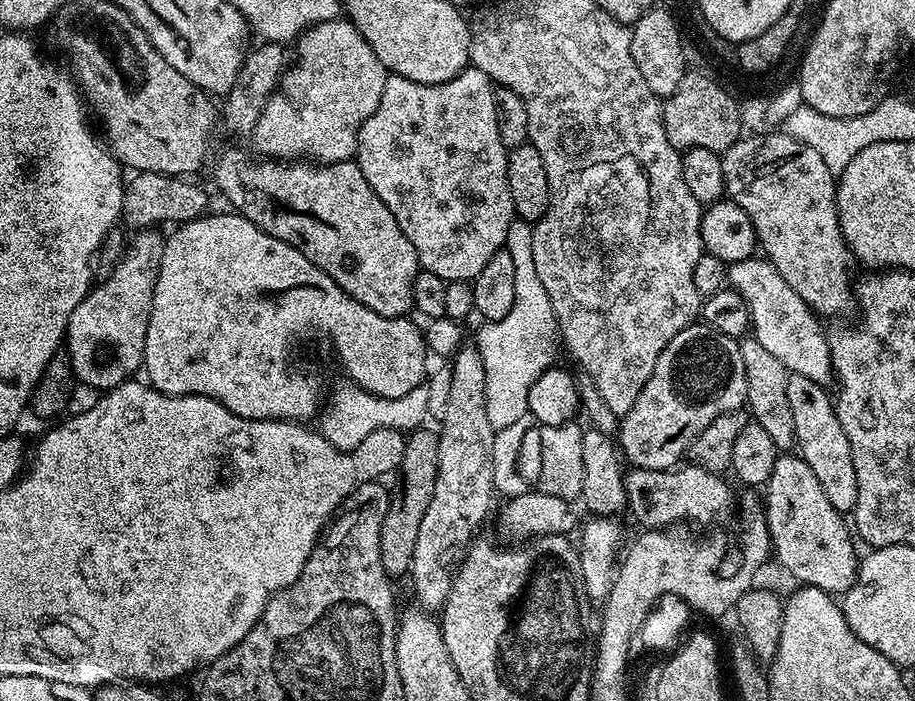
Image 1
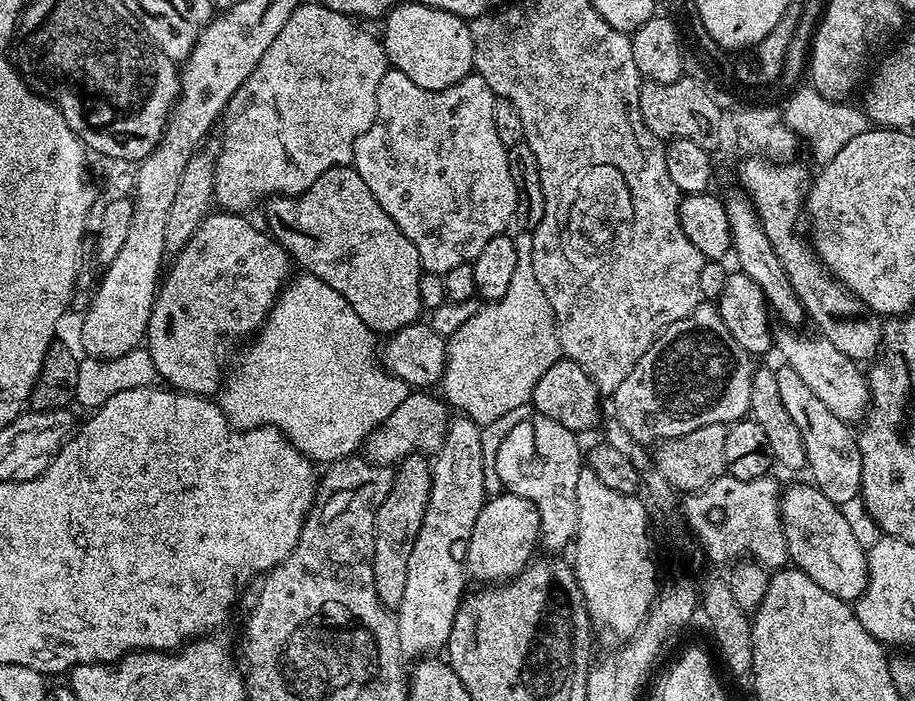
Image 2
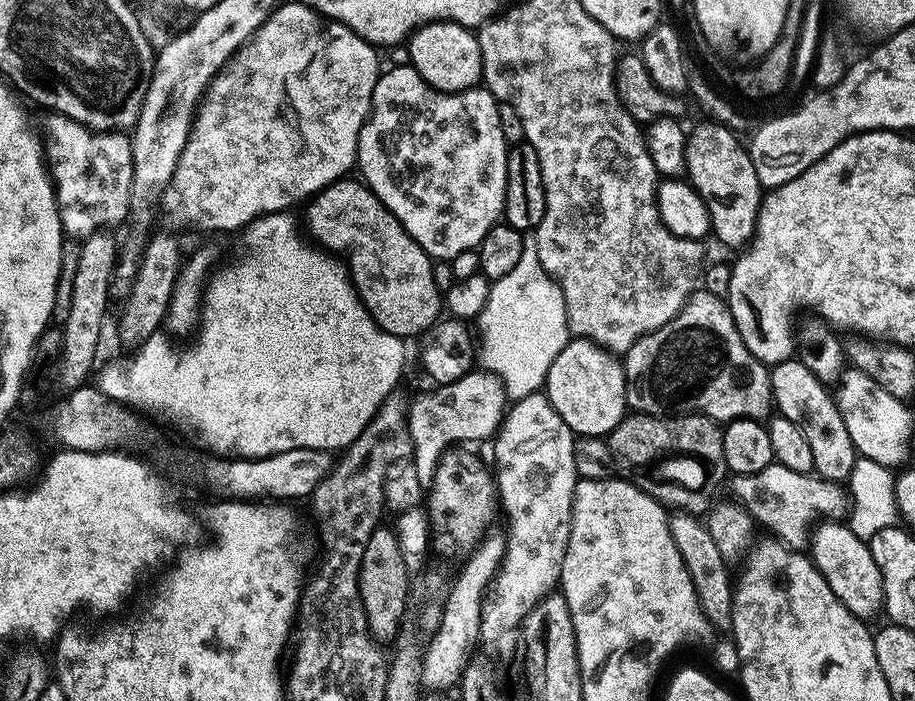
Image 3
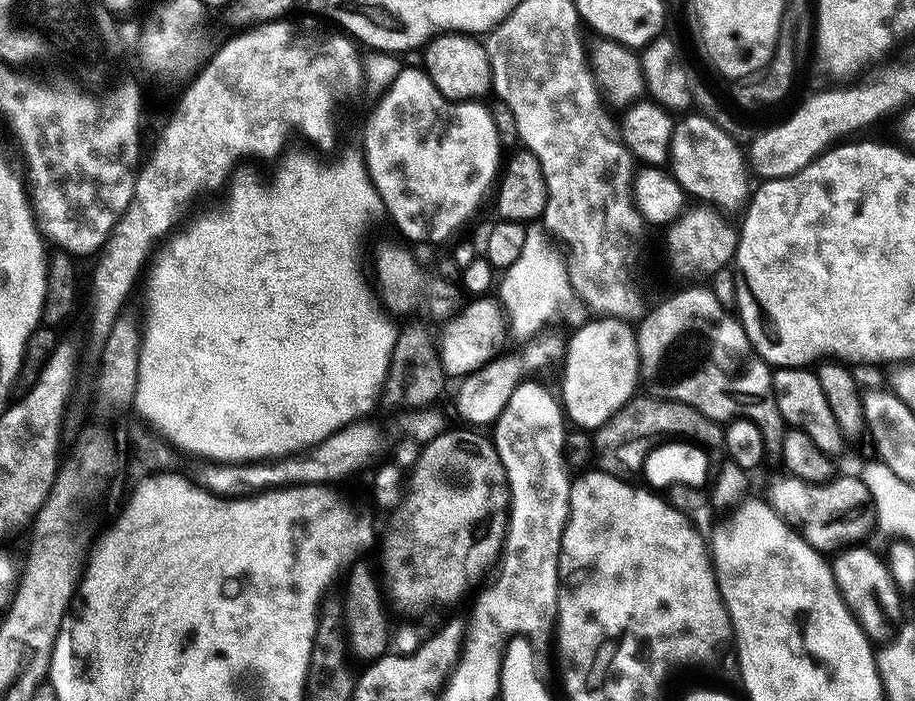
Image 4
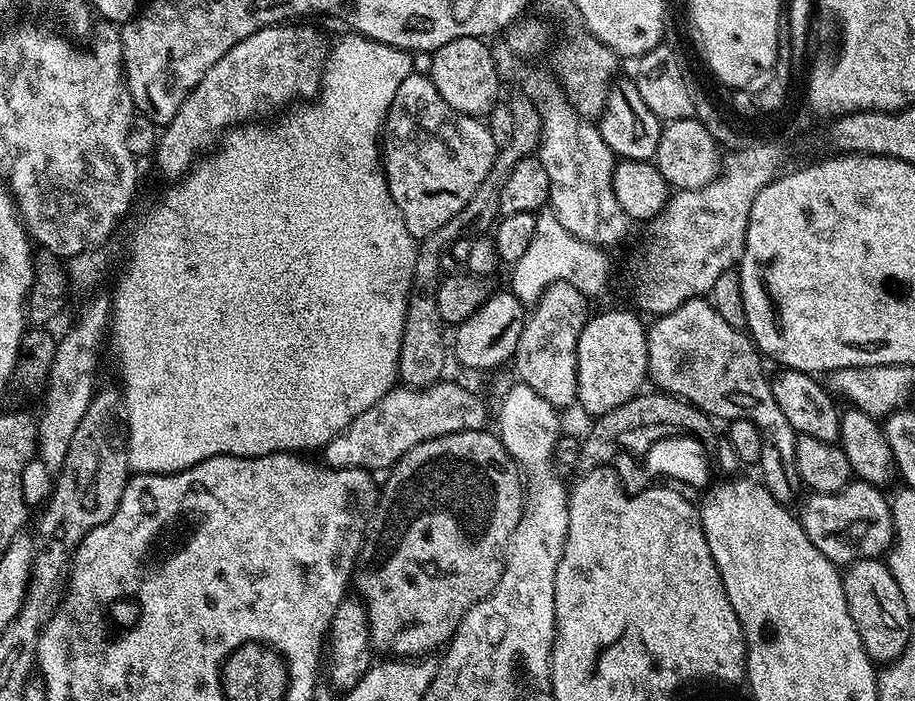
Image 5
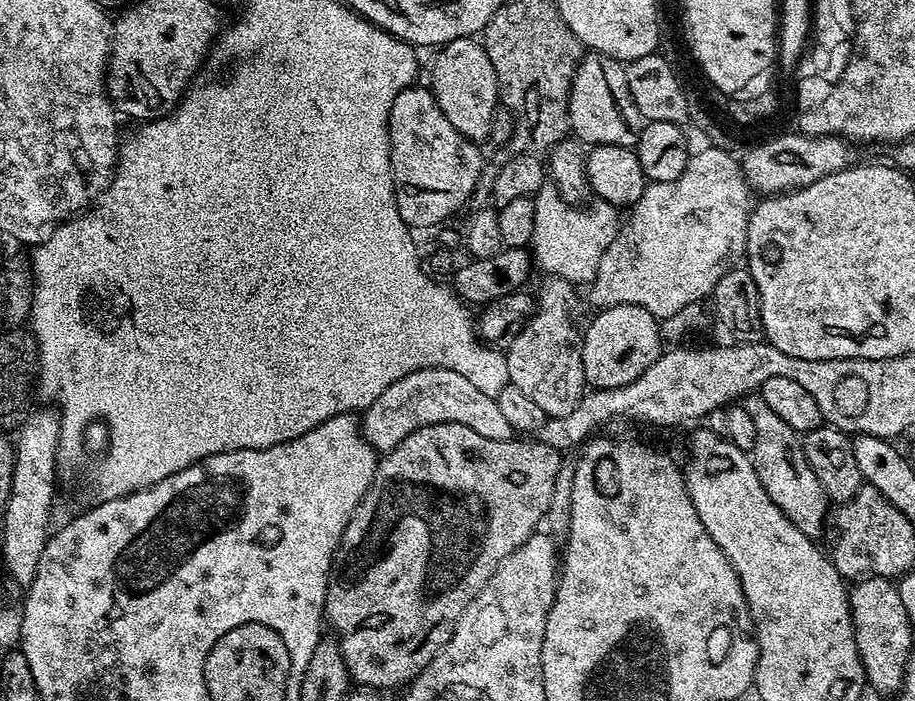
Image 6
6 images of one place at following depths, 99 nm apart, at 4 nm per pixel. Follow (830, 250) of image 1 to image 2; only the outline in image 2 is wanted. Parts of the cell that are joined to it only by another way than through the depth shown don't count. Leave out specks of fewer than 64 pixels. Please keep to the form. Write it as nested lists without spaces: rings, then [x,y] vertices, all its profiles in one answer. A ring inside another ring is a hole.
[[[749,155],[747,158],[741,159],[740,161],[740,184],[739,187],[743,189],[747,195],[752,198],[752,205],[754,206],[754,210],[758,214],[758,218],[762,222],[762,230],[766,230],[766,238],[770,238],[770,246],[774,246],[774,254],[778,254],[778,262],[782,262],[782,270],[786,270],[786,274],[790,278],[790,286],[794,286],[794,294],[798,299],[802,302],[804,306],[805,313],[810,320],[813,320],[816,323],[815,331],[819,333],[819,335],[824,336],[830,343],[834,345],[838,350],[842,350],[842,354],[846,354],[851,360],[855,360],[857,362],[865,362],[864,360],[868,360],[867,362],[872,362],[879,357],[882,351],[882,320],[881,317],[877,316],[872,309],[868,308],[865,304],[857,298],[852,291],[845,286],[843,282],[837,280],[835,276],[833,276],[831,270],[827,268],[820,261],[820,255],[816,252],[815,248],[812,247],[809,237],[806,235],[805,229],[804,232],[800,229],[800,220],[802,224],[802,217],[806,212],[806,201],[808,199],[808,190],[810,187],[810,172],[808,176],[808,172],[806,169],[800,165],[800,162],[773,162],[771,159],[765,158],[763,155]]]

